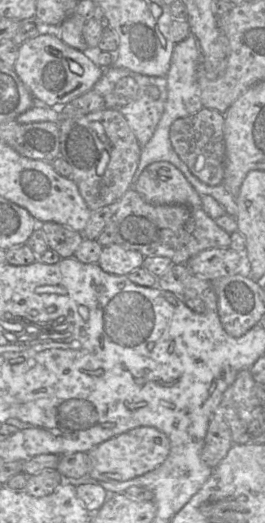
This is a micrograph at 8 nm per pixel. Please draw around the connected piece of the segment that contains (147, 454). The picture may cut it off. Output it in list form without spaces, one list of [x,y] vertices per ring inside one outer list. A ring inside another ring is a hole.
[[[142,426],[114,436],[86,452],[90,459],[89,478],[99,481],[128,481],[156,469],[170,451],[169,438],[154,427]]]

